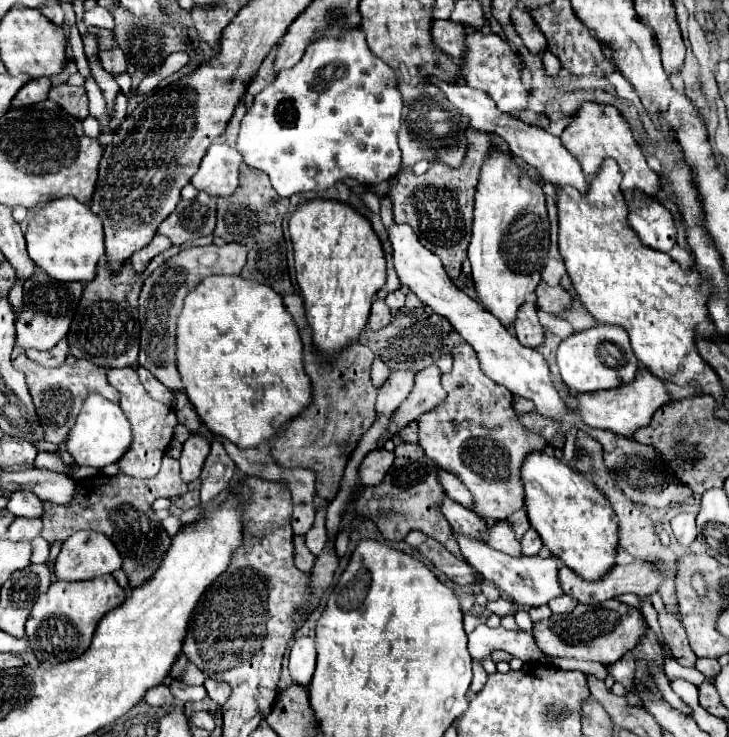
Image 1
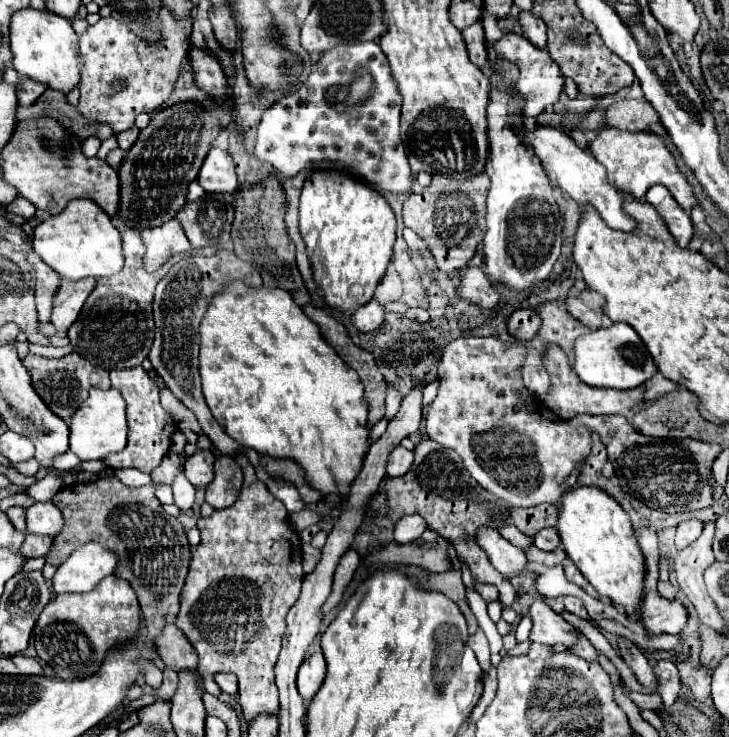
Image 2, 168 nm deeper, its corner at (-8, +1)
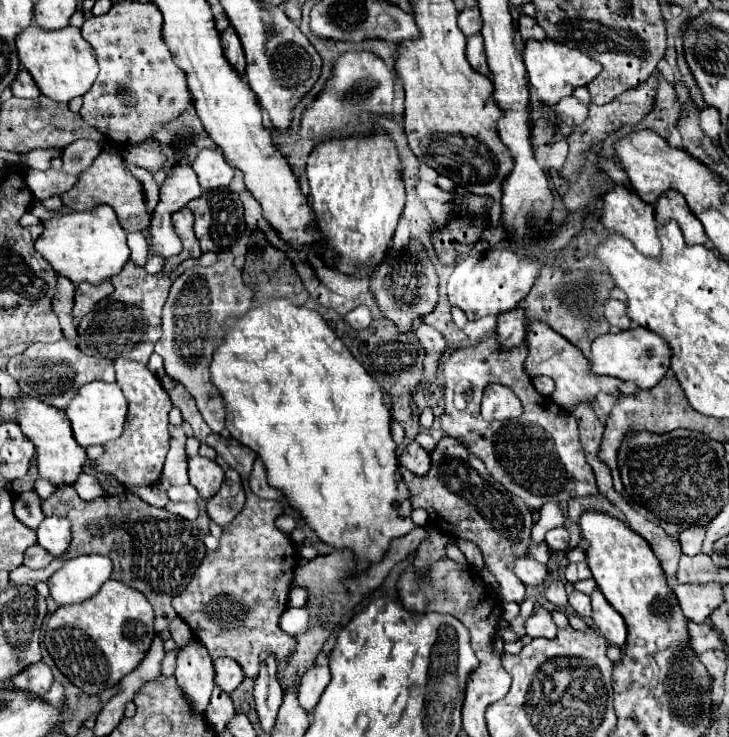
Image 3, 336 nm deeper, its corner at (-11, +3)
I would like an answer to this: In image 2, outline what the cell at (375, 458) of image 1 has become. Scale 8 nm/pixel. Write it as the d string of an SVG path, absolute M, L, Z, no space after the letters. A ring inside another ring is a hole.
M398 446L390 458L388 458L388 464L386 464L386 472L388 476L400 476L400 474L406 474L410 470L414 462L414 452L412 450L406 450L404 446Z

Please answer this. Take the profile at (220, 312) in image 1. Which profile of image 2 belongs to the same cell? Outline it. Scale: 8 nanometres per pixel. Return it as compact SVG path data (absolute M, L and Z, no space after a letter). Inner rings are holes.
M232 282L222 294L218 294L210 302L200 326L200 376L206 404L230 438L246 448L254 448L258 454L296 458L296 462L304 466L304 472L308 472L308 482L324 494L322 500L336 494L336 506L342 508L370 448L370 428L364 426L368 420L368 402L364 402L360 378L340 362L340 356L332 346L320 338L316 324L286 290L248 290L242 282Z

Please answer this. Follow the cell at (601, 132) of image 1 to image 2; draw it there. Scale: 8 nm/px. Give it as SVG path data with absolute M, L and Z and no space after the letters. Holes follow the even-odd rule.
M602 128L596 132L596 140L590 142L592 156L606 166L608 180L620 190L636 200L642 200L644 194L654 184L664 184L670 194L676 198L676 202L690 212L698 206L698 200L694 196L694 190L690 182L686 180L684 172L678 168L672 152L666 148L664 140L654 132L630 132L630 130L618 130L618 128Z

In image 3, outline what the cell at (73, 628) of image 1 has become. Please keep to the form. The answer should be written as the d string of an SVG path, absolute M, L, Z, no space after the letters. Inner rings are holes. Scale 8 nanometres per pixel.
M107 580L93 598L59 606L45 624L43 644L63 676L83 692L99 694L143 660L156 634L153 622L153 608L141 592L123 582Z

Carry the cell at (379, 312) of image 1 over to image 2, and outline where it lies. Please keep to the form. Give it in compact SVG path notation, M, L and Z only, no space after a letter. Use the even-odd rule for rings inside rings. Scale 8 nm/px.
M370 300L362 308L358 308L352 314L352 324L360 332L372 332L384 322L384 306L380 306L376 300Z

